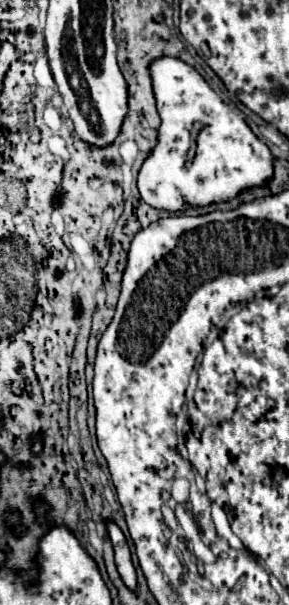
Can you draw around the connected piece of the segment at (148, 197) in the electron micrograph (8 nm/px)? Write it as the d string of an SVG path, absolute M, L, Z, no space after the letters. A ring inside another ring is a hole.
M162 55L150 63L150 77L162 125L158 145L138 173L142 199L166 211L234 199L242 189L264 185L272 177L272 153L204 81L204 77L178 57Z

